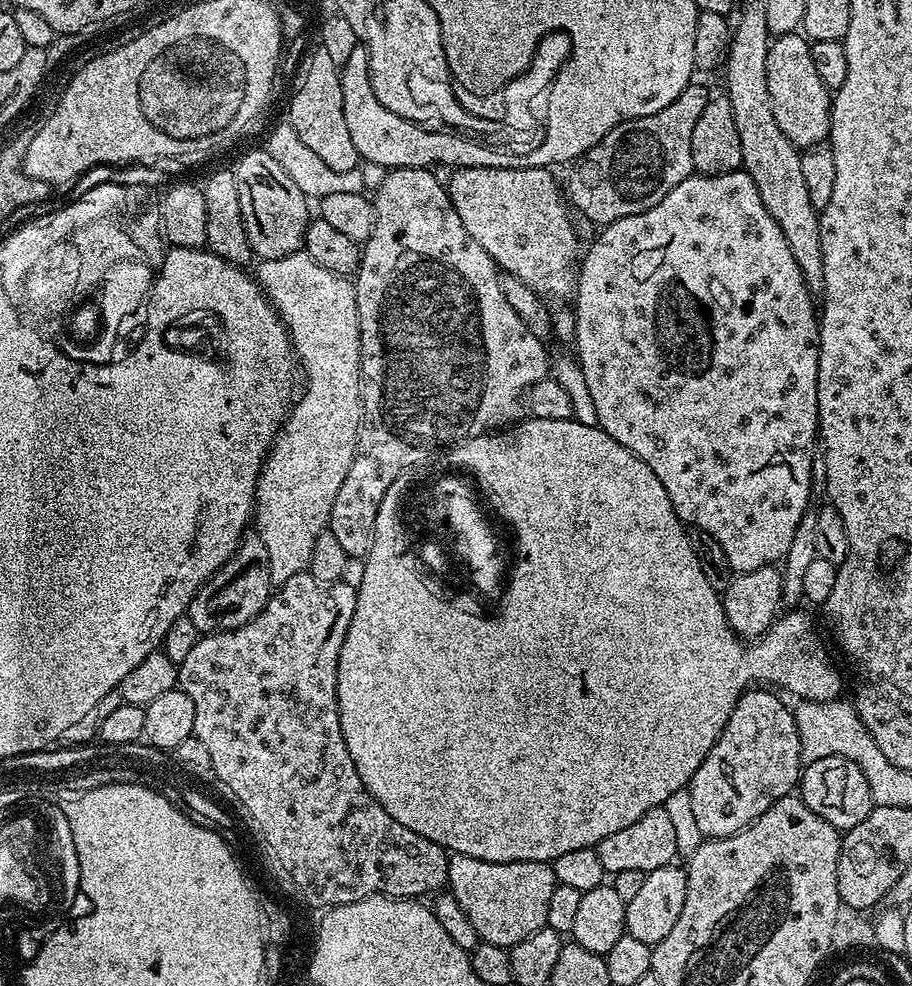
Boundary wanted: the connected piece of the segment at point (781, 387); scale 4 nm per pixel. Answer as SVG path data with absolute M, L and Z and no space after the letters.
M743 170L718 173L717 176L699 174L688 176L682 182L678 182L678 186L674 186L674 190L670 190L670 194L666 194L666 198L662 198L662 202L658 202L658 206L650 206L650 210L646 210L642 214L630 214L630 218L618 218L618 222L607 225L601 232L604 233L589 246L588 253L586 253L587 248L583 253L574 293L574 301L576 300L574 341L576 340L577 356L575 359L578 361L578 367L582 374L585 375L586 387L590 390L591 401L594 402L594 407L597 410L599 428L606 434L610 434L610 438L614 438L614 442L626 446L626 450L630 450L635 456L642 458L642 462L646 462L646 466L650 466L650 470L654 470L654 474L658 474L658 482L662 482L662 486L666 486L666 494L670 494L672 509L676 511L678 518L688 528L706 530L706 534L710 534L710 538L714 538L714 542L718 542L718 546L722 546L722 550L726 550L726 562L730 562L733 573L750 572L783 561L784 556L789 552L790 542L793 541L797 524L809 511L808 504L814 494L812 491L814 449L812 447L817 447L818 444L818 425L820 422L818 418L818 386L816 385L818 382L818 354L820 353L818 308L817 305L812 305L813 293L809 292L806 282L802 278L802 270L798 266L798 262L794 262L794 254L790 254L790 246L786 244L786 234L782 234L782 230L778 228L778 222L774 222L774 218L770 216L770 210L766 210L766 206L762 204L762 198L758 194L758 186L754 186L754 178L750 178L750 174Z

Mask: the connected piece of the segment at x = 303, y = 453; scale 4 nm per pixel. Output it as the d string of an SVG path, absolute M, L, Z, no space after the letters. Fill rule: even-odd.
M307 250L286 254L286 258L260 260L255 268L254 279L287 328L303 376L302 393L293 403L288 419L280 425L276 441L269 448L268 457L264 459L260 476L256 479L254 528L266 545L273 585L279 586L307 569L310 554L314 554L314 542L318 542L327 529L334 498L338 498L338 490L354 462L362 419L360 323L355 283L347 275L318 266Z

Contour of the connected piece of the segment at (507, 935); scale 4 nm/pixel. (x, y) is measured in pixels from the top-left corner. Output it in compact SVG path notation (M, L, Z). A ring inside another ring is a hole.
M466 854L449 855L448 884L450 895L466 910L466 918L470 918L470 926L474 926L481 941L507 950L547 925L550 894L557 886L551 863L495 864Z

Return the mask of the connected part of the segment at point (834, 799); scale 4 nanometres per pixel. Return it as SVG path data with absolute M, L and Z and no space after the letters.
M841 756L807 761L800 777L798 795L810 810L814 810L814 814L818 814L818 818L826 818L830 826L841 830L858 826L858 822L869 816L874 807L866 774L862 774L859 764Z

